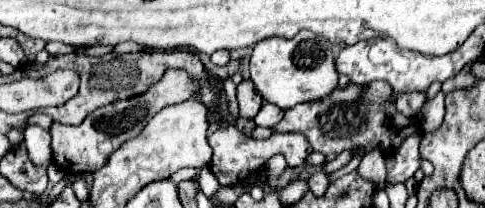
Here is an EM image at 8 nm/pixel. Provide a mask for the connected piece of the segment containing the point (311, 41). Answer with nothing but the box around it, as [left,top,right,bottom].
[251,30,337,110]

